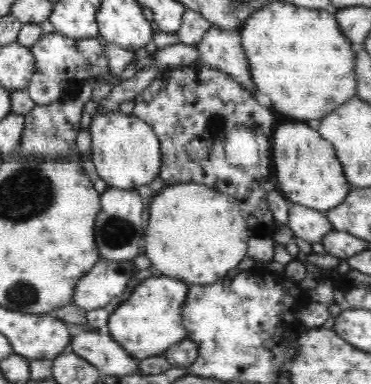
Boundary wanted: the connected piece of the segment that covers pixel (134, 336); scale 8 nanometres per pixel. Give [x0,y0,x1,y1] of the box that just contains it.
[105,273,188,360]

